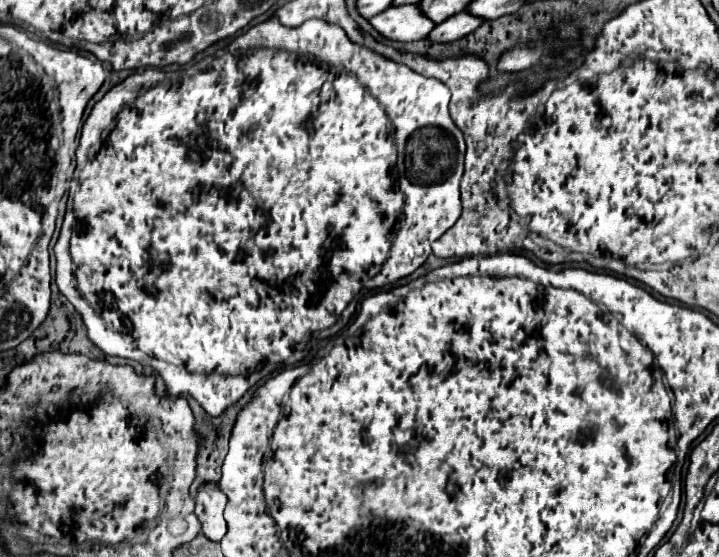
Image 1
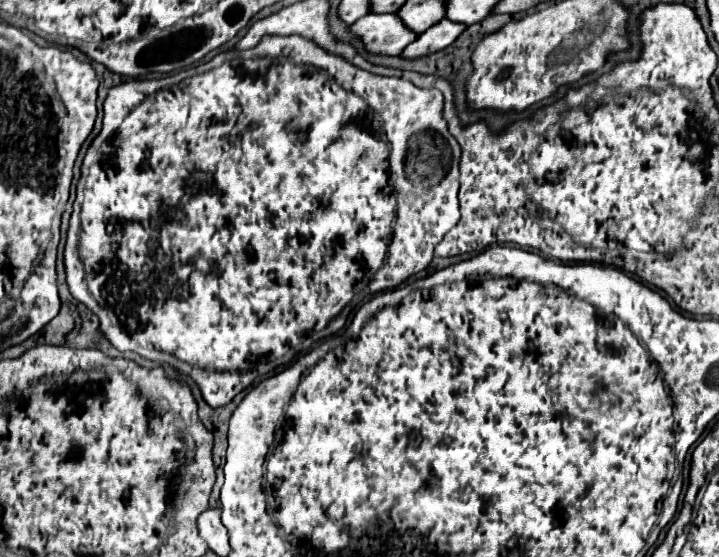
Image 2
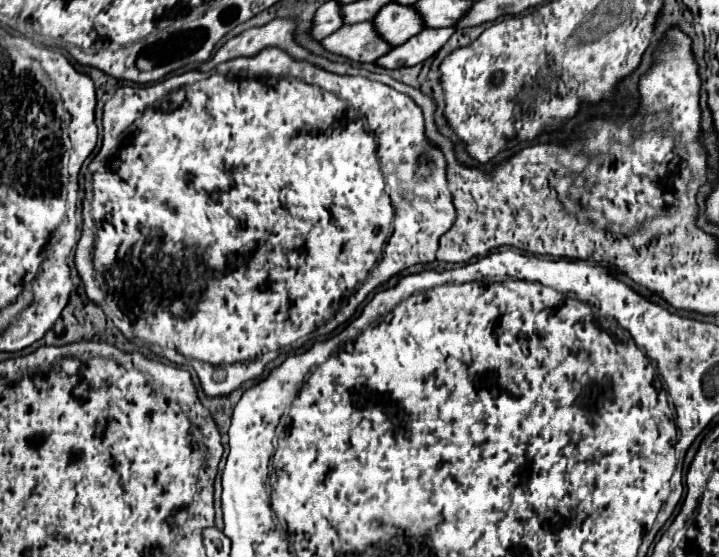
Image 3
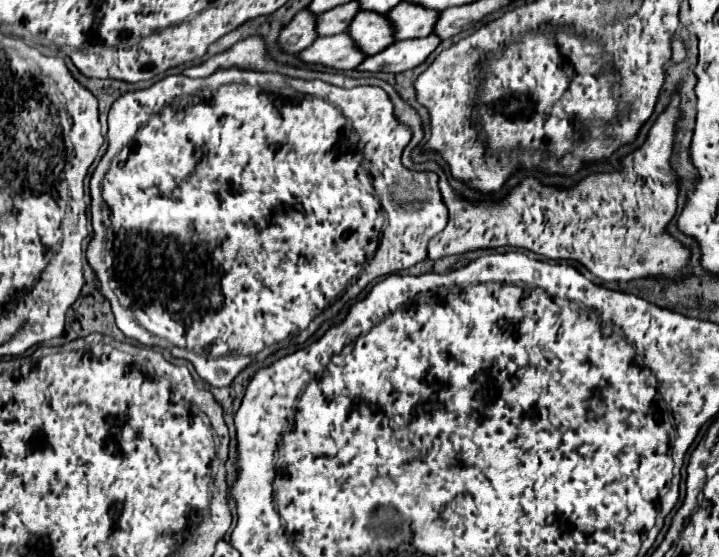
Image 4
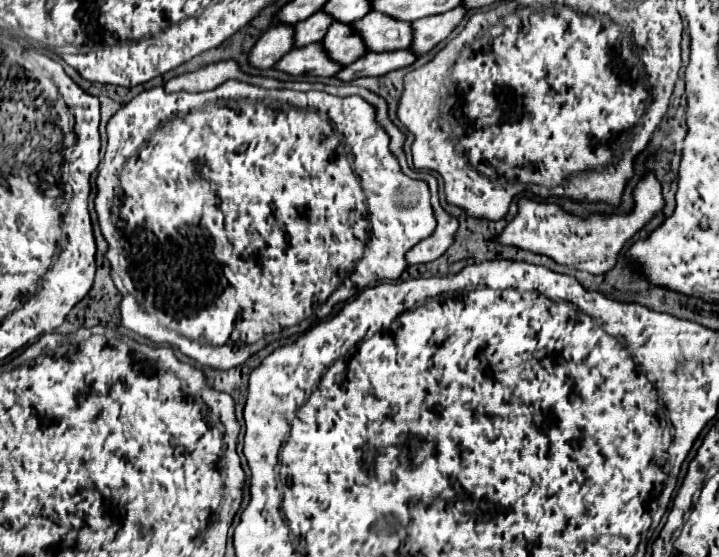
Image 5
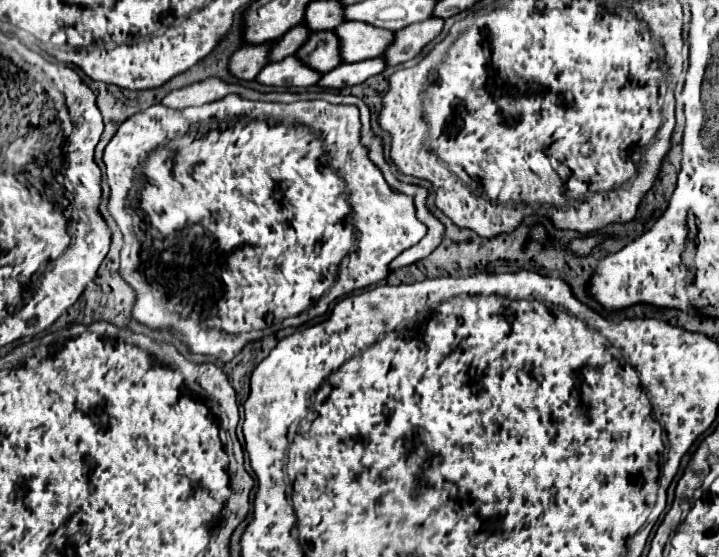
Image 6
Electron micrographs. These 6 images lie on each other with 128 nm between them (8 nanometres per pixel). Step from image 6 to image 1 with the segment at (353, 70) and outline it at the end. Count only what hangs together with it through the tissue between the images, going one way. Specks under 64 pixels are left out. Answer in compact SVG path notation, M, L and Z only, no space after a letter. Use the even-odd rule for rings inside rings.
M460 12L456 16L450 16L448 20L436 24L428 38L434 42L454 42L454 40L464 38L466 34L474 32L482 22L484 20L480 20L480 16L472 16L470 12Z

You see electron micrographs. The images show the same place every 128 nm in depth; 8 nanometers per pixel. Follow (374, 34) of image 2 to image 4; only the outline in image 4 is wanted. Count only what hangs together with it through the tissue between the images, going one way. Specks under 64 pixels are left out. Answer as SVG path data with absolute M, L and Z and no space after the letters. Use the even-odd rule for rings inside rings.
M342 32L336 36L316 38L312 46L300 52L300 58L306 64L324 64L336 70L350 70L360 66L366 54L356 46L348 32Z

